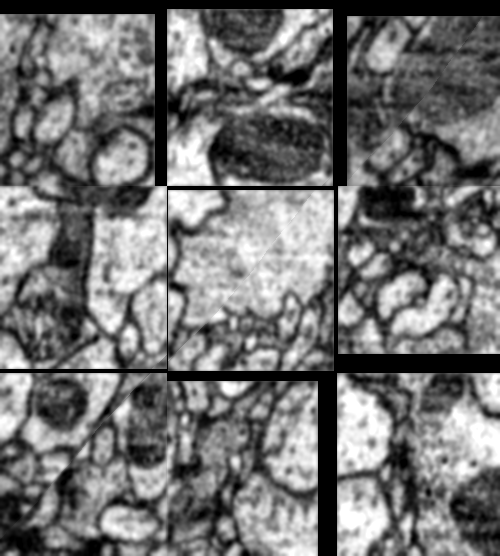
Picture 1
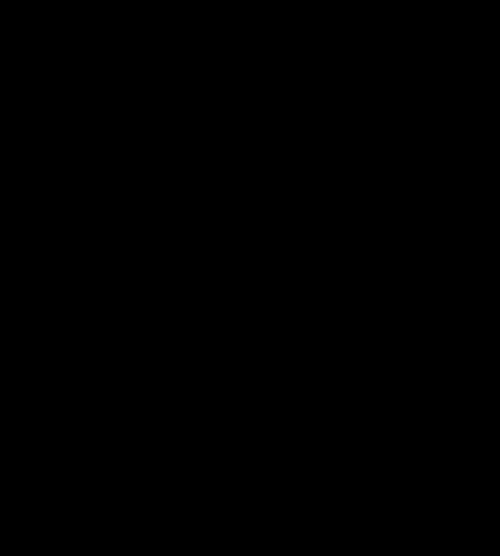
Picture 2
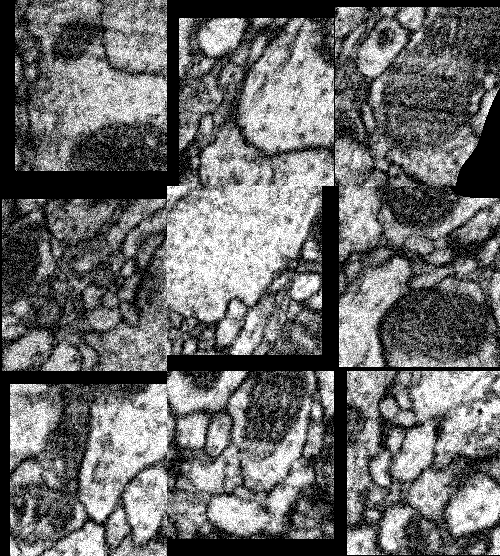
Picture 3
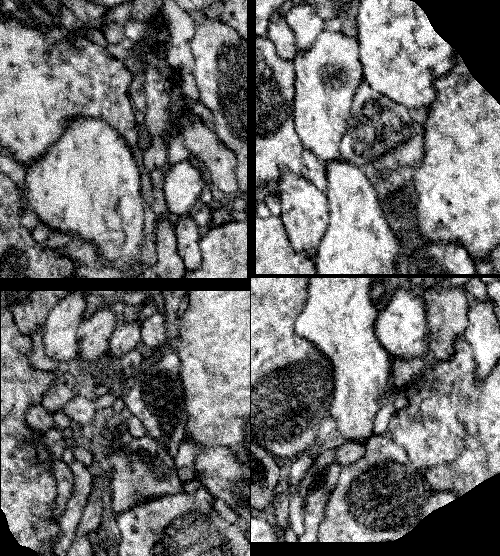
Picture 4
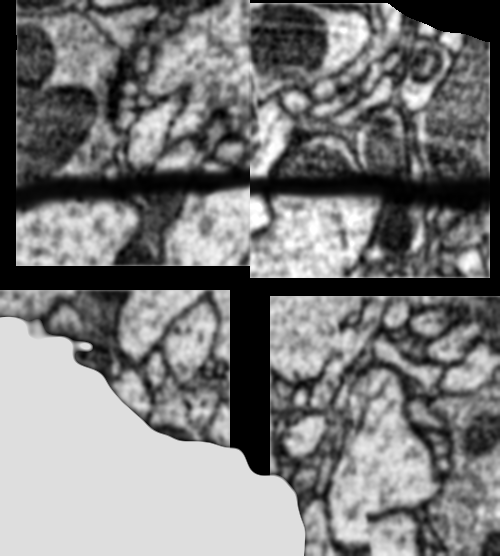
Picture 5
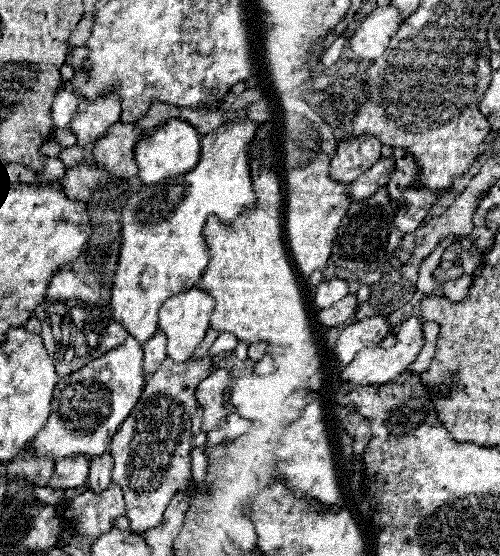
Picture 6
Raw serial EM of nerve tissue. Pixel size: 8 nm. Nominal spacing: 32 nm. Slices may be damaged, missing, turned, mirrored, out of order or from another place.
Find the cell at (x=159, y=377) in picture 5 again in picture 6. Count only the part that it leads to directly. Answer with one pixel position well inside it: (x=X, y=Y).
(x=155, y=351)

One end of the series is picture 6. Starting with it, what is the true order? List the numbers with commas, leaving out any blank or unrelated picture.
6, 1, 3, 4, 5

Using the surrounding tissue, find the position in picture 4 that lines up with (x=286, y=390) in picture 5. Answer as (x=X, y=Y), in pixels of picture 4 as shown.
(x=220, y=217)

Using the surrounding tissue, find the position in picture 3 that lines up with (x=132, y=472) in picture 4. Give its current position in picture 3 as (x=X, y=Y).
(x=88, y=216)

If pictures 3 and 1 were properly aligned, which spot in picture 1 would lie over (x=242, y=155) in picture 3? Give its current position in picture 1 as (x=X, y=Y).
(x=273, y=493)

